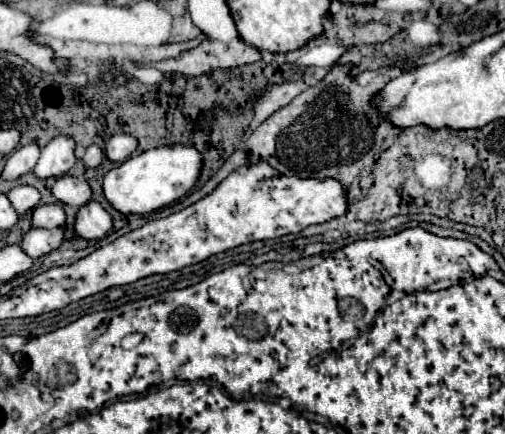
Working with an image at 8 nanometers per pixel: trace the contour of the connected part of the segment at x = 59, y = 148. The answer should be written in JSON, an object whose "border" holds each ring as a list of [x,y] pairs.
{"border":[[[57,135],[53,141],[45,145],[41,157],[33,169],[33,173],[41,179],[61,177],[77,163],[75,141],[69,135]]]}

